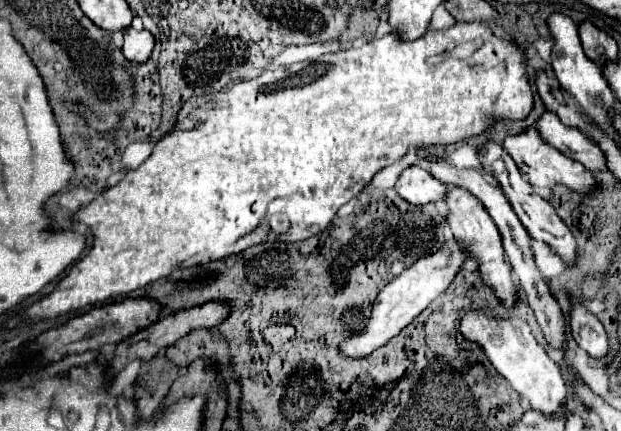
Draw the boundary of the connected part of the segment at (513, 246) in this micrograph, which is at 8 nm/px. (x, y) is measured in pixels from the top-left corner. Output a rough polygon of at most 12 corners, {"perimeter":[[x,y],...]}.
{"perimeter":[[427,157],[441,183],[477,197],[497,225],[513,273],[553,349],[567,319],[539,273],[529,233],[479,171]]}

